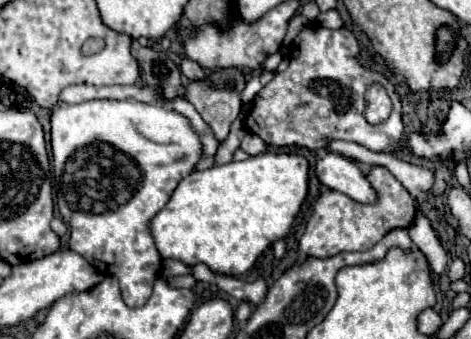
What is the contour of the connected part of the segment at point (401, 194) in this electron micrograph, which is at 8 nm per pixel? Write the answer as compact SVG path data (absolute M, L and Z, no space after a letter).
M374 166L366 180L378 192L374 204L358 204L342 192L326 190L314 204L314 212L306 222L306 230L298 242L298 250L312 258L330 258L338 252L356 252L372 248L386 232L394 228L408 228L416 216L416 202L406 188L384 166Z

